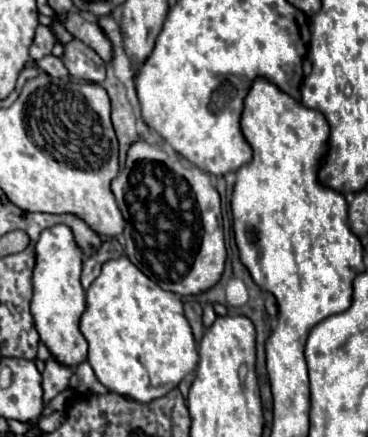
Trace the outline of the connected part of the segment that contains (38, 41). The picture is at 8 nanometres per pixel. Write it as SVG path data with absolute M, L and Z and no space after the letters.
M38 27L34 43L30 47L30 57L34 61L40 61L42 57L52 53L54 45L56 45L56 33L52 31L52 27Z

